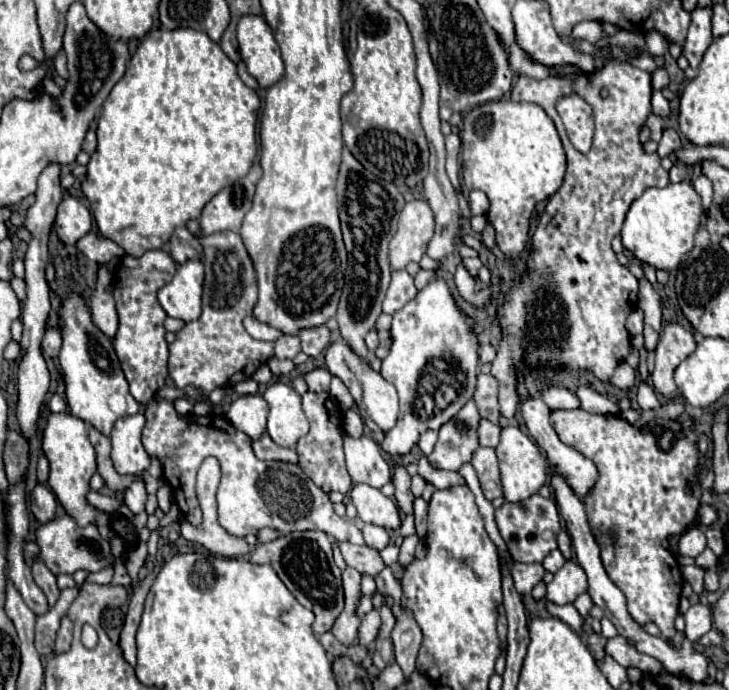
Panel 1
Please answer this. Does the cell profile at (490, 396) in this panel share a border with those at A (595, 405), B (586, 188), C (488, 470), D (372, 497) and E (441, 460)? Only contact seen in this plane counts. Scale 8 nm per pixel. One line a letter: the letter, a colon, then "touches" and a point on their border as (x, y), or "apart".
A: apart
B: touches (498, 394)
C: apart
D: apart
E: touches (477, 407)

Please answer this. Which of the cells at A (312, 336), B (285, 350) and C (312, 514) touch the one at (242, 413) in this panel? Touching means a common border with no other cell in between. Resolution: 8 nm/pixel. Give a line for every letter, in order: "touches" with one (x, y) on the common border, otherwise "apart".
A: apart
B: apart
C: touches (237, 429)

